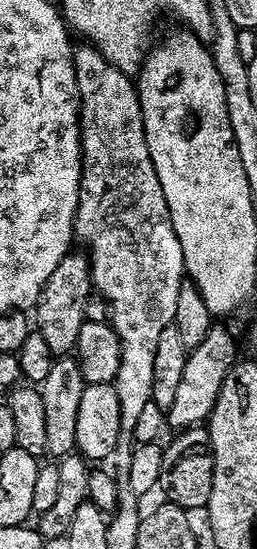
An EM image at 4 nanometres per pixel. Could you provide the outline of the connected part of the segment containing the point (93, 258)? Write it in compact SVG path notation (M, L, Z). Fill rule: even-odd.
M80 44L72 51L72 63L74 64L74 76L80 93L80 195L76 205L76 224L74 234L77 239L84 241L83 249L88 255L88 268L92 275L92 284L95 293L101 294L108 301L112 309L110 325L120 341L120 363L114 379L114 385L118 392L118 404L120 405L120 432L121 435L131 436L134 432L134 424L138 424L138 415L148 402L152 401L152 381L154 380L154 352L158 348L158 336L162 336L162 328L173 325L178 304L178 288L185 279L184 257L182 256L182 244L172 227L170 212L166 208L166 196L162 196L162 184L158 180L158 172L154 172L154 164L150 160L150 152L144 135L144 121L142 120L142 108L140 97L136 95L133 79L123 74L114 64L110 64L97 52L91 44Z

